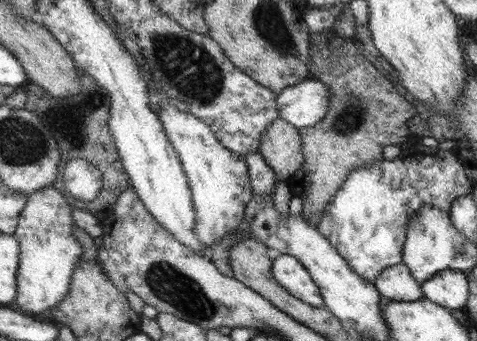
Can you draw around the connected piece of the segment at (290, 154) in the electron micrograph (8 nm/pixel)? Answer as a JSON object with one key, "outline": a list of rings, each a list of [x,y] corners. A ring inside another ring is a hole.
{"outline":[[[282,118],[268,126],[258,152],[272,167],[277,178],[283,181],[293,175],[304,162],[299,129]]]}

